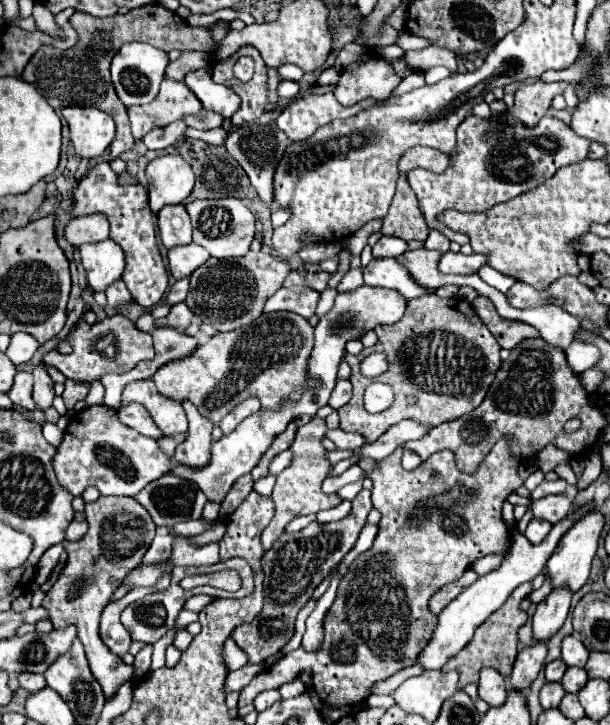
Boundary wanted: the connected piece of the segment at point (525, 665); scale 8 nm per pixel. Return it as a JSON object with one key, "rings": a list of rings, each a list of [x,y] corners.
{"rings":[[[532,644],[532,646],[524,646],[514,662],[514,670],[510,674],[510,688],[514,690],[526,690],[534,678],[538,676],[544,658],[546,658],[548,646],[546,644]]]}

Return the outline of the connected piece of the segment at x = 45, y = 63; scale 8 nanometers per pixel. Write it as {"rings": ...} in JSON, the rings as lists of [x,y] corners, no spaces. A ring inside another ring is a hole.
{"rings":[[[160,4],[140,6],[136,10],[130,10],[128,14],[116,14],[116,16],[108,16],[108,18],[96,18],[86,12],[74,12],[74,16],[70,18],[70,24],[78,32],[76,46],[72,46],[68,50],[44,46],[26,64],[26,68],[22,72],[22,80],[30,82],[48,100],[48,104],[54,110],[64,108],[64,106],[76,106],[76,104],[82,106],[84,104],[84,106],[96,106],[98,110],[110,114],[116,122],[116,138],[110,144],[109,161],[134,146],[134,136],[130,132],[126,106],[118,100],[112,80],[110,80],[110,76],[106,76],[110,70],[110,60],[114,58],[118,48],[124,42],[136,40],[136,42],[152,44],[164,52],[170,52],[174,48],[210,52],[210,48],[214,44],[208,28],[192,28],[176,12],[164,10]]]}

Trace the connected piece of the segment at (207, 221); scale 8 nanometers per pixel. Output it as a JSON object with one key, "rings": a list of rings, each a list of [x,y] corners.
{"rings":[[[238,198],[222,200],[194,200],[186,204],[192,218],[192,240],[204,246],[214,258],[238,258],[244,256],[254,238],[254,214]]]}

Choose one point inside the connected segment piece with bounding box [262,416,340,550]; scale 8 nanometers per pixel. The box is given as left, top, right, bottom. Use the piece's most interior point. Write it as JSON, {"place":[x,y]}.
{"place":[297,491]}

